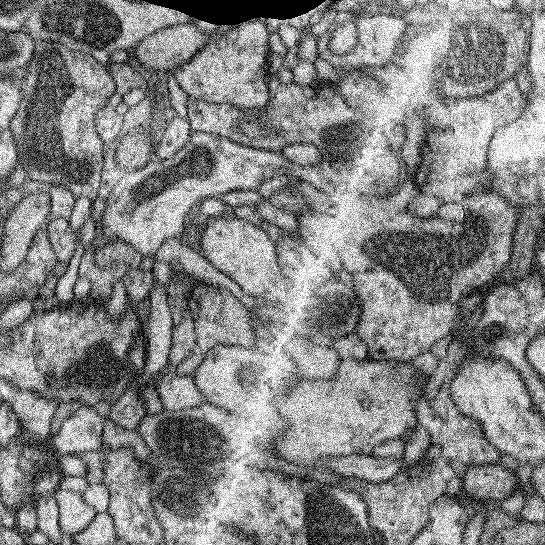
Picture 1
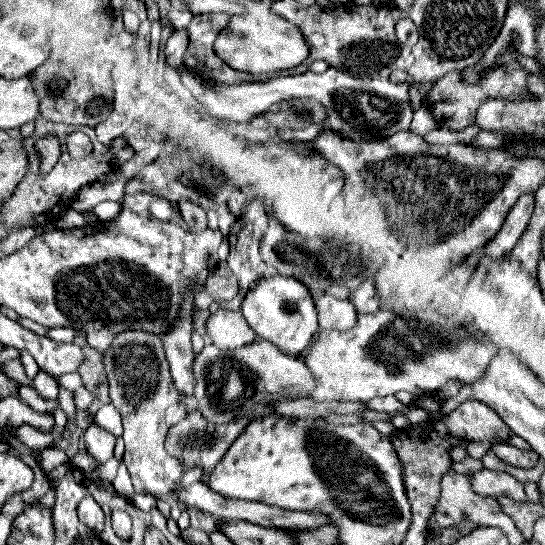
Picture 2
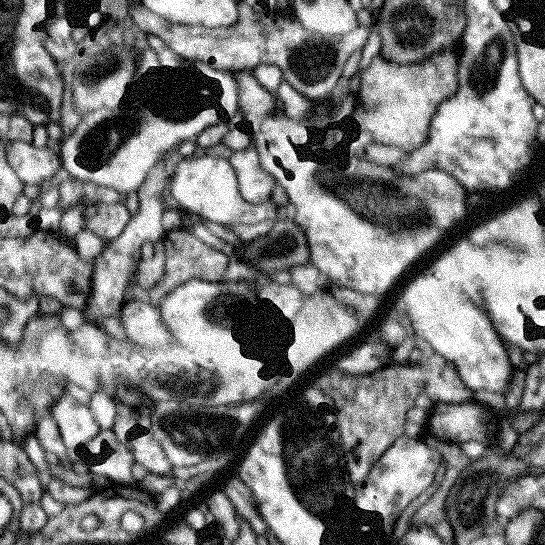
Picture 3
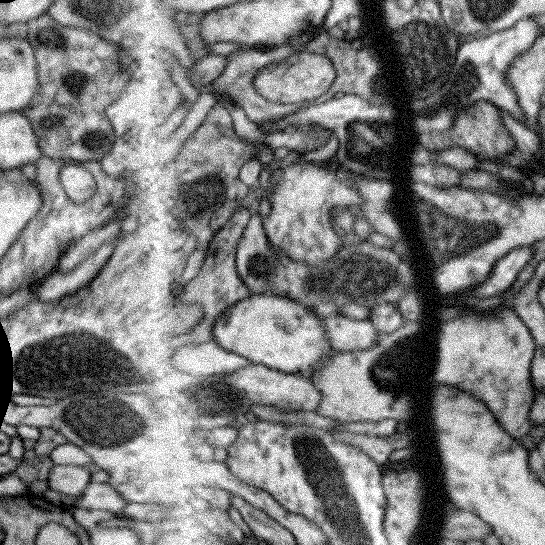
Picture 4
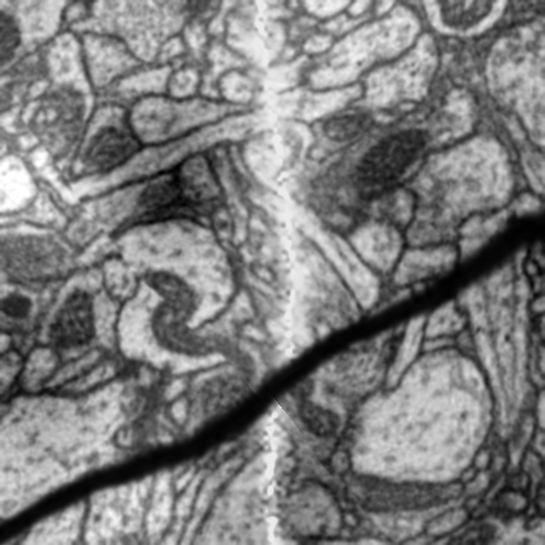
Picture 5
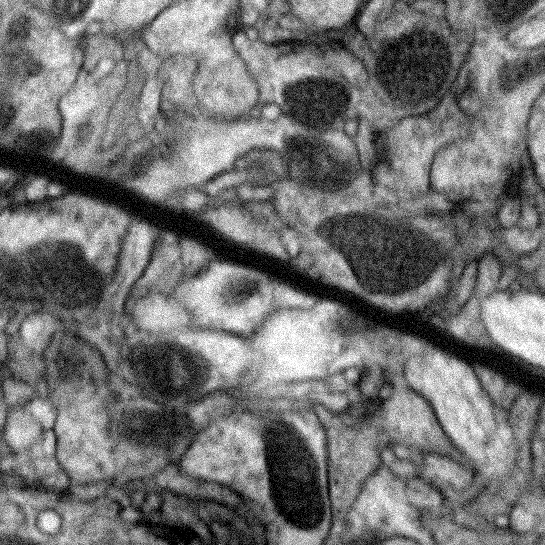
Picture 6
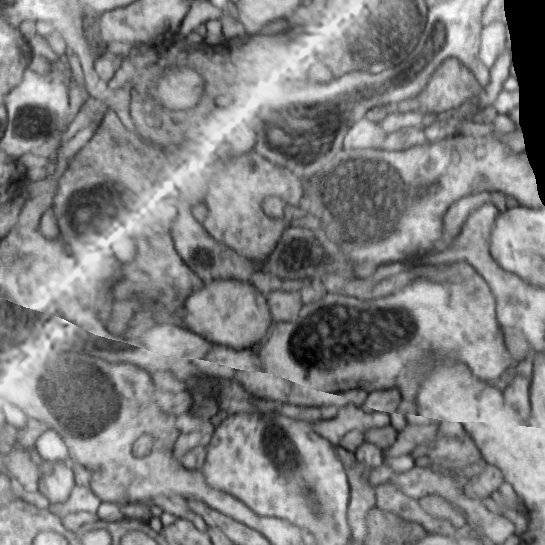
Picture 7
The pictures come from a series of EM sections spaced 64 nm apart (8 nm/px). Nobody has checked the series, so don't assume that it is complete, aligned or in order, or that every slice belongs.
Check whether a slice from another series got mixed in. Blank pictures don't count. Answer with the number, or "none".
5

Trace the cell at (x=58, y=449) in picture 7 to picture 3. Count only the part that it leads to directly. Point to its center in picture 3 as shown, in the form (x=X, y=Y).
(x=102, y=409)

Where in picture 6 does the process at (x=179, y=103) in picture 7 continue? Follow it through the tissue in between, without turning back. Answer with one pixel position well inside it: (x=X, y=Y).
(x=203, y=26)

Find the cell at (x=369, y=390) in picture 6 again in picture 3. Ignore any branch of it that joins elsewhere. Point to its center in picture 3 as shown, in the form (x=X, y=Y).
(x=395, y=333)

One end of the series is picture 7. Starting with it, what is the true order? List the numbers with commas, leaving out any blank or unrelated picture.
7, 4, 2, 6, 1, 3

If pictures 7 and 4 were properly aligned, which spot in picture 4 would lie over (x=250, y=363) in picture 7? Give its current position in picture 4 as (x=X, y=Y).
(x=312, y=387)

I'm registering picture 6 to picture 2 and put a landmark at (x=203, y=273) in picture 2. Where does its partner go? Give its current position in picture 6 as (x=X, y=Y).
(x=143, y=259)

